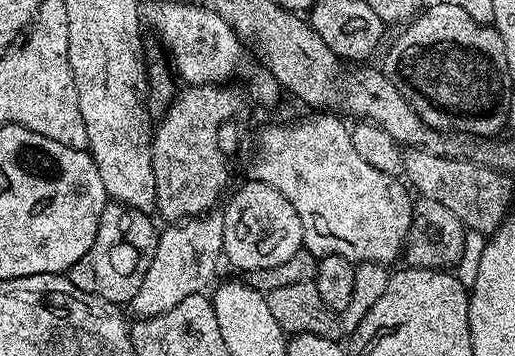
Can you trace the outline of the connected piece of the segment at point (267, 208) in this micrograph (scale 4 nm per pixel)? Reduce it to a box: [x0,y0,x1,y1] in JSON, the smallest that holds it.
[221,180,303,272]

